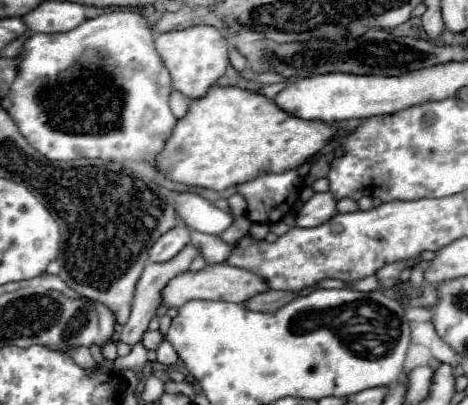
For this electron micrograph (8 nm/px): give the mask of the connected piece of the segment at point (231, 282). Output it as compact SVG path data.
M208 264L198 272L182 272L174 276L164 288L162 288L162 306L166 308L180 308L190 300L224 300L224 302L244 302L244 298L250 298L252 294L260 294L260 290L268 290L268 284L258 274L252 274L244 268L236 268L230 264Z

